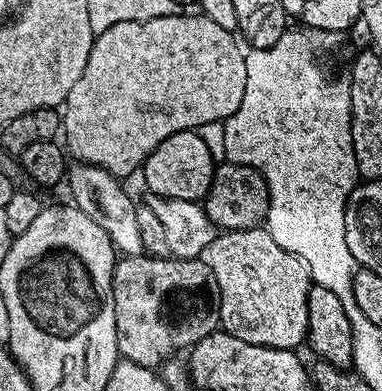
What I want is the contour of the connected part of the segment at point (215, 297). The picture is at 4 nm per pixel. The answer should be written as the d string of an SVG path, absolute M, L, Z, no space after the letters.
M123 256L118 261L113 270L113 310L115 311L115 321L117 322L117 346L119 355L122 359L129 362L137 362L137 366L158 369L163 361L179 354L179 351L190 349L192 346L199 344L201 338L209 334L220 331L219 307L221 306L221 294L217 290L217 278L213 278L213 270L208 266L206 259L197 260L177 260L174 258L164 258L161 256Z

